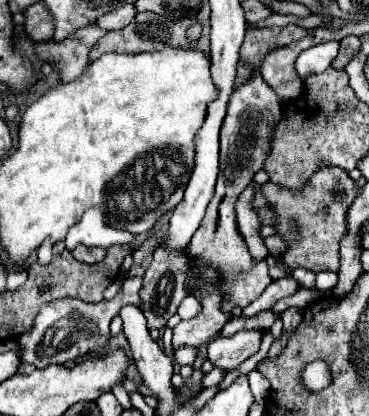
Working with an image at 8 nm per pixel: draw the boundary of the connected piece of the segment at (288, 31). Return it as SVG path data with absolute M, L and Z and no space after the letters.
M288 24L286 28L246 28L246 38L240 48L240 62L248 64L252 72L260 72L264 56L276 48L288 46L304 36L312 34L312 28L302 28L300 24Z

